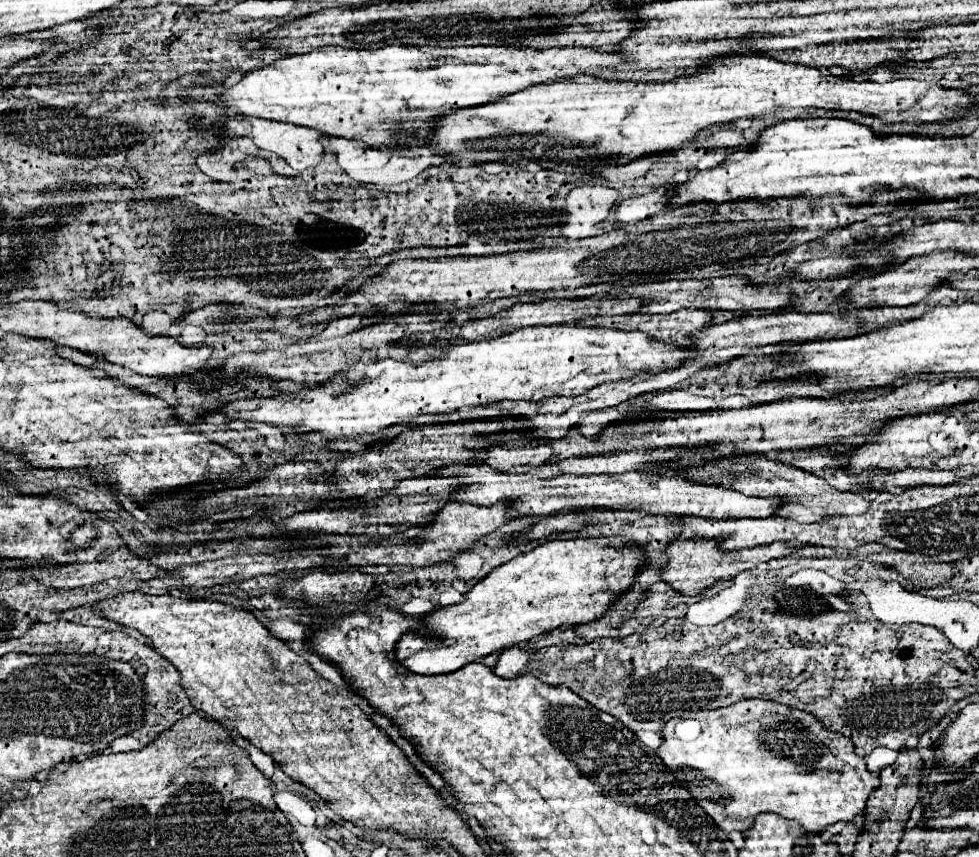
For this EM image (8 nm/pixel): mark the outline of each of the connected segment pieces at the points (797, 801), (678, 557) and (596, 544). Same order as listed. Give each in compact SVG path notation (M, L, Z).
M743 699L735 705L729 705L729 707L723 707L723 709L715 709L715 711L697 711L695 717L681 717L681 719L671 719L663 731L663 745L659 747L659 757L663 759L663 763L681 779L681 785L695 797L695 801L713 817L713 821L725 831L725 833L731 833L731 831L747 831L755 817L759 813L777 813L785 819L793 819L797 821L805 831L811 831L811 833L821 833L825 827L833 825L833 823L853 823L859 815L865 815L865 803L871 795L871 791L875 791L879 787L879 775L877 773L871 773L867 771L867 765L865 765L865 759L855 755L853 751L853 743L851 739L839 735L839 733L833 733L829 729L825 729L811 713L805 713L805 711L799 711L799 709L791 709L787 705L781 705L781 703L775 703L775 701L765 701L765 699Z
M681 539L667 547L669 565L663 569L663 579L683 595L699 595L707 587L713 587L717 581L727 581L737 577L741 571L753 569L757 565L749 565L735 559L735 551L727 551L719 547L719 543L711 543L709 539Z
M603 537L603 539L567 539L567 541L547 541L529 553L523 553L509 563L497 567L491 575L479 581L465 601L451 607L441 607L431 615L423 617L423 623L431 627L439 637L425 637L421 633L407 633L399 639L395 655L401 665L419 675L439 675L453 673L459 667L479 661L499 649L527 643L539 635L553 629L567 629L575 625L591 623L605 613L609 613L619 595L627 593L635 585L635 575L647 565L645 551L623 537Z

